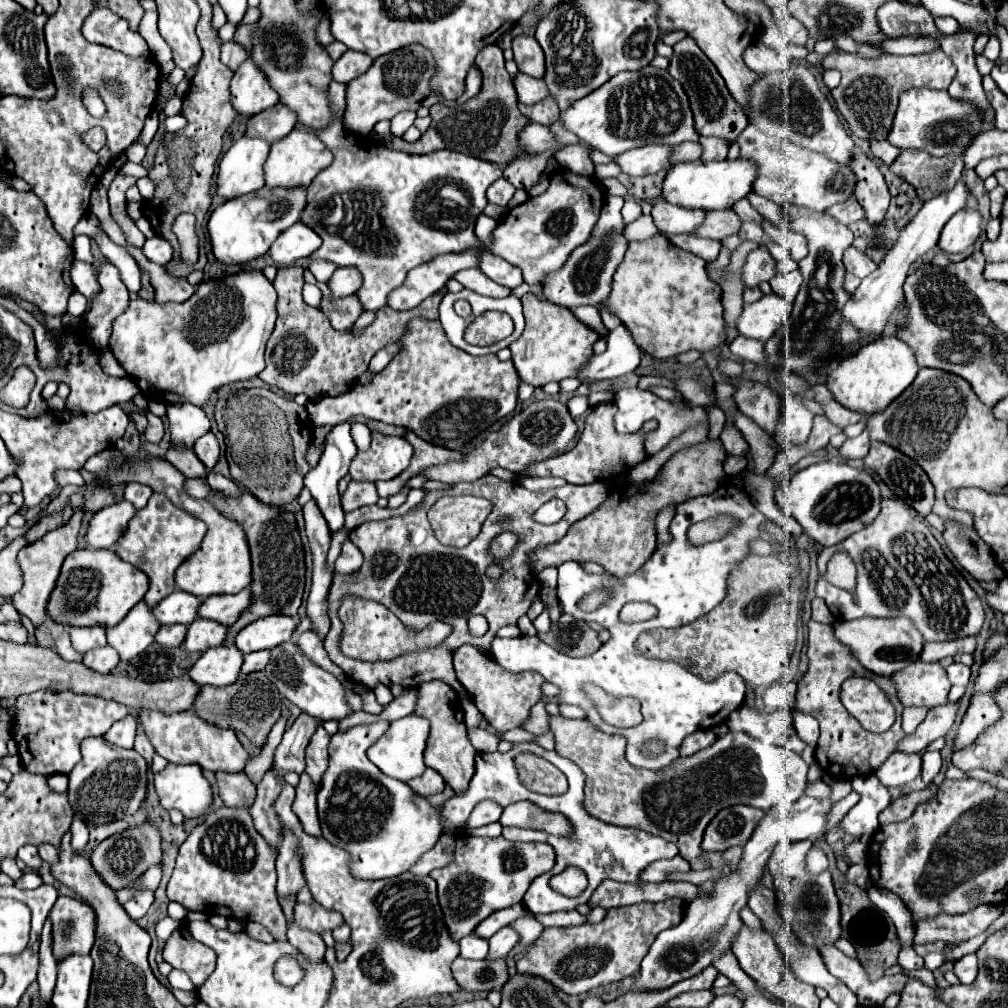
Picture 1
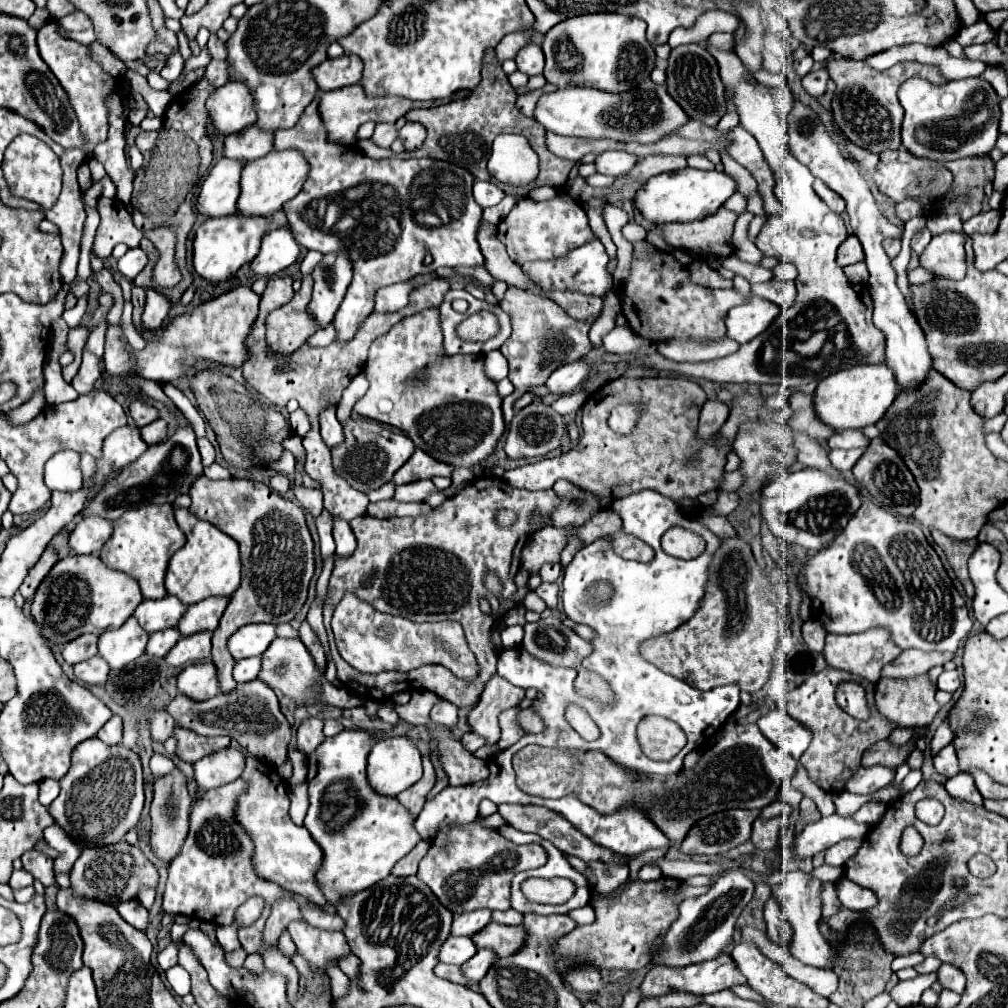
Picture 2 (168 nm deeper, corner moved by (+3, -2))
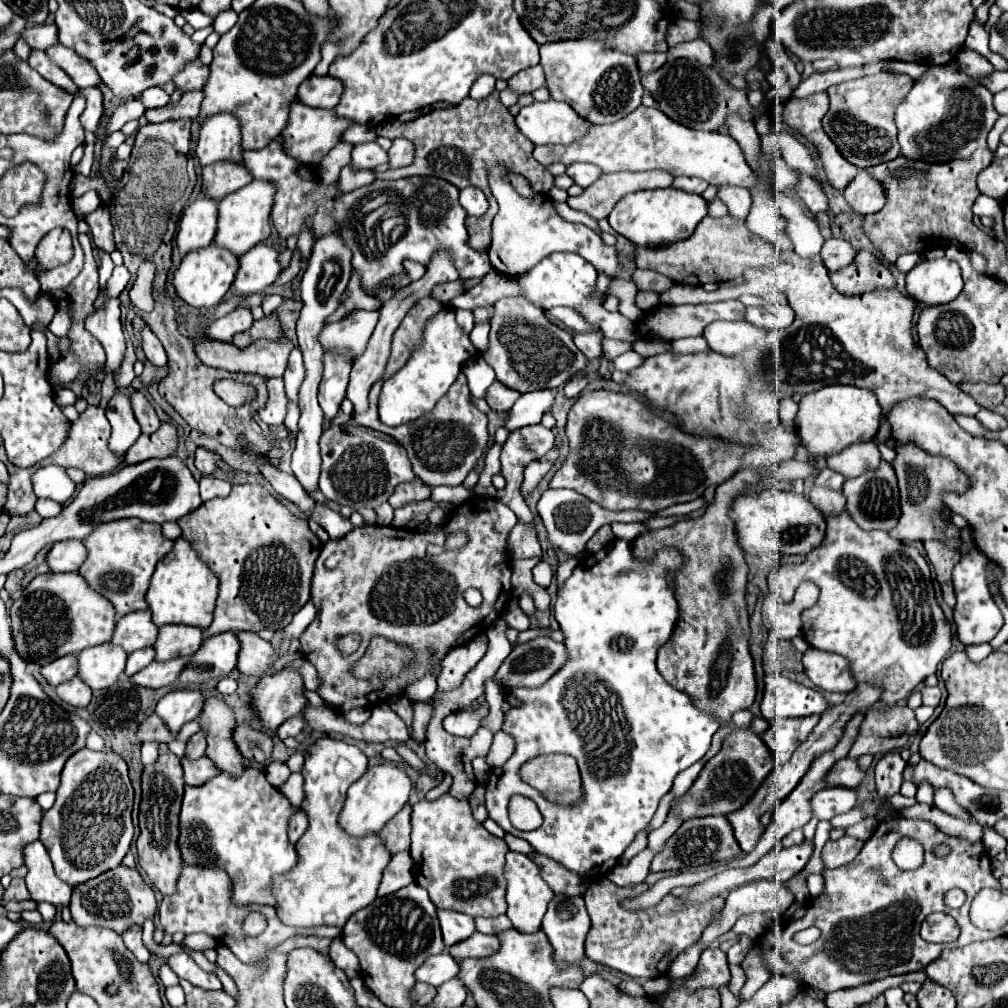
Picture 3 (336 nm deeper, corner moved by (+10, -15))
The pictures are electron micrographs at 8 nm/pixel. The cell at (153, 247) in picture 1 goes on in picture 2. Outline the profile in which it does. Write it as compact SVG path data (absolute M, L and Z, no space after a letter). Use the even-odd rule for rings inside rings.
M130 248L120 260L118 260L118 270L128 278L134 280L136 274L146 266L148 256L142 248Z

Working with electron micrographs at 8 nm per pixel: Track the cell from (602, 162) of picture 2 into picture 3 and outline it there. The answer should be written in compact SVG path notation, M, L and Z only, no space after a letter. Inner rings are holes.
M573 163L567 167L567 175L573 177L573 181L585 189L593 185L603 175L603 171L599 171L599 167L591 163Z

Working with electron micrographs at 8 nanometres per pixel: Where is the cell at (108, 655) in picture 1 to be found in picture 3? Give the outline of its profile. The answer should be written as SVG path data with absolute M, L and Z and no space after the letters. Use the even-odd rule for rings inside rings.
M77 675L73 679L69 679L67 683L61 683L59 687L55 687L57 695L61 697L61 701L73 705L73 707L87 707L91 701L91 689L87 687L87 683L83 683L83 679L79 679Z

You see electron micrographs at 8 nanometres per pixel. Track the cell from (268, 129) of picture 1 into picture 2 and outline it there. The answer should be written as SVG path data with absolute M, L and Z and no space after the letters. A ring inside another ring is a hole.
M250 126L238 134L224 138L224 156L238 162L252 162L264 158L272 150L274 132L258 130L258 126Z

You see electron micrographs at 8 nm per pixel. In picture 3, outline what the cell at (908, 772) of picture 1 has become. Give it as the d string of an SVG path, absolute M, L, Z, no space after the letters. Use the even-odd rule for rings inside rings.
M827 787L811 799L811 805L817 819L831 819L857 805L857 791L849 787Z

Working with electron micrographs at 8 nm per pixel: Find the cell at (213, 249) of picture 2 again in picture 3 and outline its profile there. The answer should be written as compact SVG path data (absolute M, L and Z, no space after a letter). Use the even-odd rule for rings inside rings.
M211 243L211 247L203 247L199 251L189 251L179 269L173 275L173 285L177 289L177 295L187 301L193 307L215 307L221 303L223 295L229 291L235 273L239 269L239 257L231 251Z

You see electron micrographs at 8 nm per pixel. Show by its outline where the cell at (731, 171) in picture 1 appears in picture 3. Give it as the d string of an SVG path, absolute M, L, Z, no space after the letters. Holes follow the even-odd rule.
M675 187L667 189L651 189L651 191L637 191L625 195L611 211L609 225L623 237L631 239L635 245L667 245L693 235L695 227L707 217L707 201L697 193L679 191Z

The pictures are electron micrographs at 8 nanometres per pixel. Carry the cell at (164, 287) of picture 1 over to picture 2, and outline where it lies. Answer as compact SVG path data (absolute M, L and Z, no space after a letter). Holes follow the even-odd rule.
M148 290L146 294L146 308L142 312L142 326L154 334L156 330L162 328L164 318L168 316L170 310L170 302L166 302L166 298L162 294L158 294L156 290Z

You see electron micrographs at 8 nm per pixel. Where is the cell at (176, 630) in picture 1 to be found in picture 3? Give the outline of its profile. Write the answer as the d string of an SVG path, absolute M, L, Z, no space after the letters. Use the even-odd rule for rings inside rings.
M153 647L133 651L133 653L129 655L129 659L127 659L125 673L131 677L131 675L135 675L137 671L141 671L143 667L147 667L147 665L149 665L153 659L155 659L155 649L153 649Z

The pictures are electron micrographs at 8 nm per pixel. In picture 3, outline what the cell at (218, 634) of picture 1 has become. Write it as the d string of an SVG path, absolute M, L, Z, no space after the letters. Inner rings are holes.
M177 657L171 661L163 661L163 663L153 661L151 665L141 669L139 673L135 673L131 677L131 681L141 687L153 687L153 689L167 687L179 679L179 671L183 671L185 665L187 665L187 657Z

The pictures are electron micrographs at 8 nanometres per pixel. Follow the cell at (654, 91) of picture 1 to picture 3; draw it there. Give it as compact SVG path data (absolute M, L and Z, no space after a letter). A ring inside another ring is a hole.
M549 99L543 103L535 101L533 105L523 107L515 117L515 123L519 131L535 145L571 145L575 139L581 139L589 127L593 127L593 123L587 123L587 119L583 119L581 115L575 115L569 103L555 101L555 99Z

